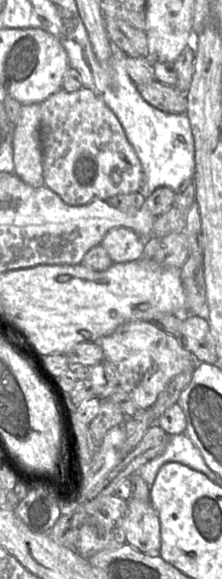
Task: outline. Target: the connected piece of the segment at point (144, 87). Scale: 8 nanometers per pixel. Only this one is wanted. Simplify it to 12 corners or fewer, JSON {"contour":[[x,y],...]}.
{"contour":[[136,84],[154,108],[185,114],[187,99],[175,86]]}

